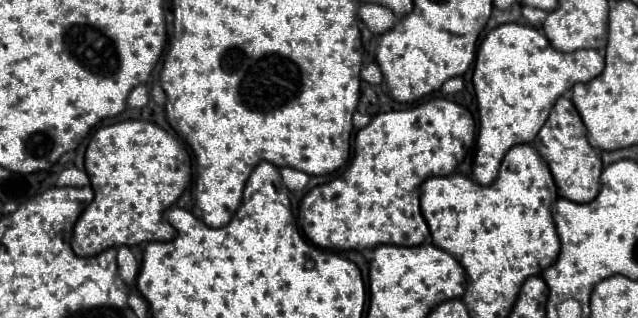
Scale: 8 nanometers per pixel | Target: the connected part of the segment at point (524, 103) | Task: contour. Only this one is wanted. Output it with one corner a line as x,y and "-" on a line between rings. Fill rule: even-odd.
505,23
487,33
477,50
473,86
478,105
479,125
472,177
481,185
493,183
501,159
519,143
531,143
547,121
553,103
575,83
595,79
605,67
605,59
595,49
561,53
547,43
535,27

